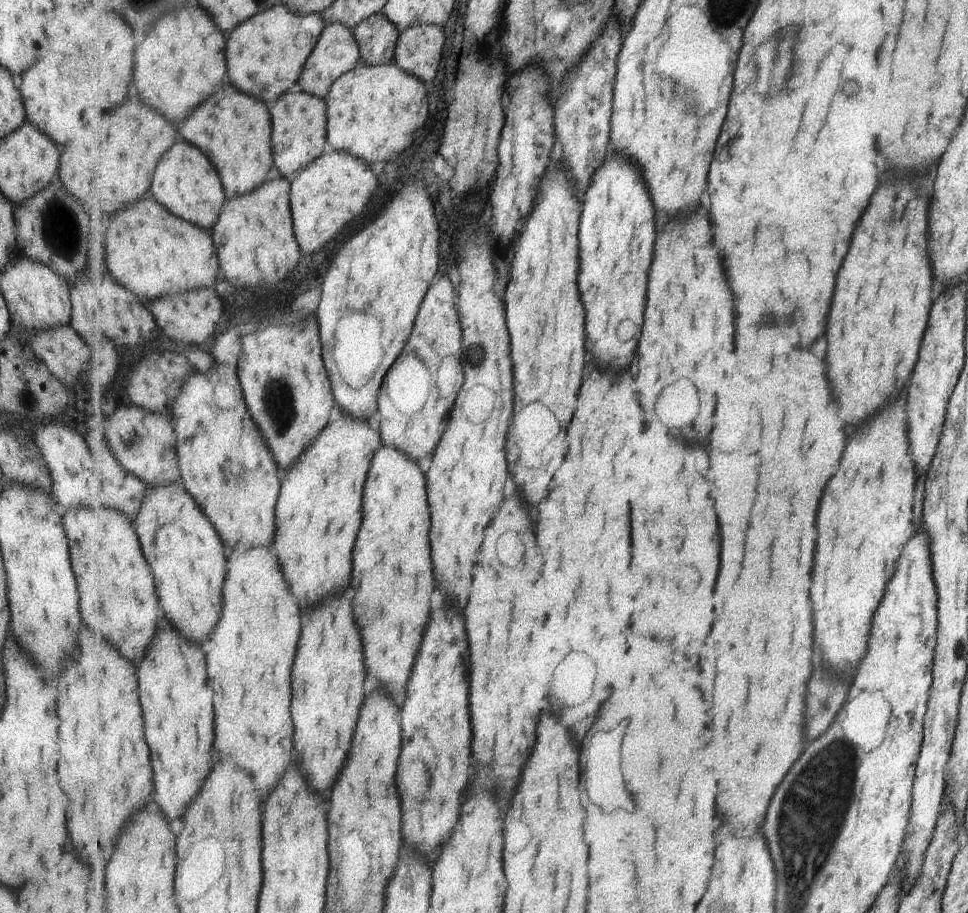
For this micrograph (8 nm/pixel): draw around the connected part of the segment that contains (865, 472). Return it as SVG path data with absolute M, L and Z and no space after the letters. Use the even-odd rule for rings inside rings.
M895 400L879 414L879 418L867 422L863 430L851 438L847 454L843 456L843 466L839 474L835 474L835 478L827 484L823 502L819 504L819 550L815 552L815 586L811 588L811 598L815 596L815 642L821 646L823 666L835 670L835 674L841 674L841 678L855 676L857 672L847 670L859 670L859 664L867 654L873 614L883 600L885 584L897 568L901 548L913 530L913 482L913 462L907 456L905 442L903 400Z

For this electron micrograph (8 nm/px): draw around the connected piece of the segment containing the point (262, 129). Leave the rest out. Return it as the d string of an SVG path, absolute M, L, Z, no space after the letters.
M231 84L205 104L201 104L189 120L179 126L181 138L199 146L203 154L219 166L219 174L223 178L223 186L227 186L227 198L243 196L269 180L269 172L273 168L273 130L271 106L261 104L259 100L245 96L231 88Z

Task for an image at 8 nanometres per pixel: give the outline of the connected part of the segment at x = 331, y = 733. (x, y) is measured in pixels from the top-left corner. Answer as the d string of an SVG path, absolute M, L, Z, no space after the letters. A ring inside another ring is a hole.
M337 598L311 610L303 616L303 638L299 642L299 658L295 660L295 674L293 674L293 718L295 718L295 750L297 762L303 762L303 770L307 770L307 778L311 778L311 786L323 796L331 794L333 786L337 784L341 770L349 758L349 750L353 746L355 728L361 716L361 706L365 702L365 680L367 668L363 664L363 644L359 630L353 620L351 602L345 598Z

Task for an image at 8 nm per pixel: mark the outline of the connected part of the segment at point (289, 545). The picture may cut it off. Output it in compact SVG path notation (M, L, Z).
M349 414L343 416L339 422L327 425L315 440L315 444L303 454L303 458L291 470L282 474L283 494L277 506L279 534L275 536L275 548L279 558L283 558L283 570L287 570L291 590L299 594L299 606L313 608L319 602L325 602L331 596L341 594L345 588L349 588L353 572L353 548L359 528L363 524L363 488L371 460L384 446L382 436L367 422Z

